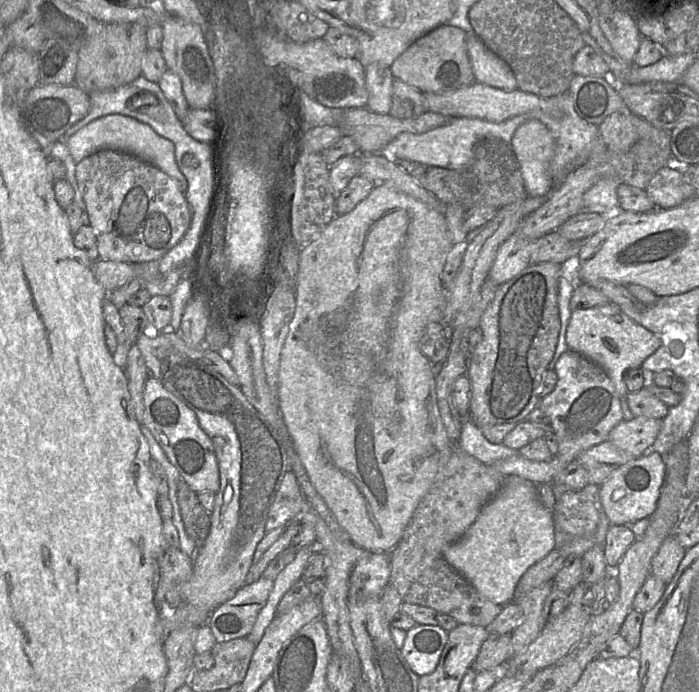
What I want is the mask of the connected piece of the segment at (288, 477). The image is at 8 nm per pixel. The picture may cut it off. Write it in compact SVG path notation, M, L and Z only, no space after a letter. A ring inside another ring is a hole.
M292 471L286 472L270 506L265 532L270 532L298 519L306 509L307 503L295 474Z

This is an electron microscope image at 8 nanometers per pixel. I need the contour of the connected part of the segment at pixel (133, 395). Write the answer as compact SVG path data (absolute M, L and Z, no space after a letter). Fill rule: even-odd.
M136 344L132 345L128 351L127 363L124 371L127 377L127 385L135 419L140 425L143 423L144 416L144 385L147 378L151 375L149 375L149 371L145 365L145 360Z

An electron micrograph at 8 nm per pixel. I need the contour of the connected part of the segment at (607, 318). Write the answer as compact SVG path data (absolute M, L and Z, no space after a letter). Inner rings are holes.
M614 303L572 311L566 331L566 343L569 349L593 361L607 373L620 398L629 392L623 381L624 372L641 367L660 347L660 339L653 332L633 321Z

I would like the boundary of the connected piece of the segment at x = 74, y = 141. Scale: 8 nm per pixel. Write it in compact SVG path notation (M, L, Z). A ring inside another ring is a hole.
M109 114L92 120L70 136L65 143L77 164L83 158L103 149L131 153L156 166L176 181L179 189L185 193L187 180L181 173L175 160L175 146L170 140L158 135L149 125L122 114Z

